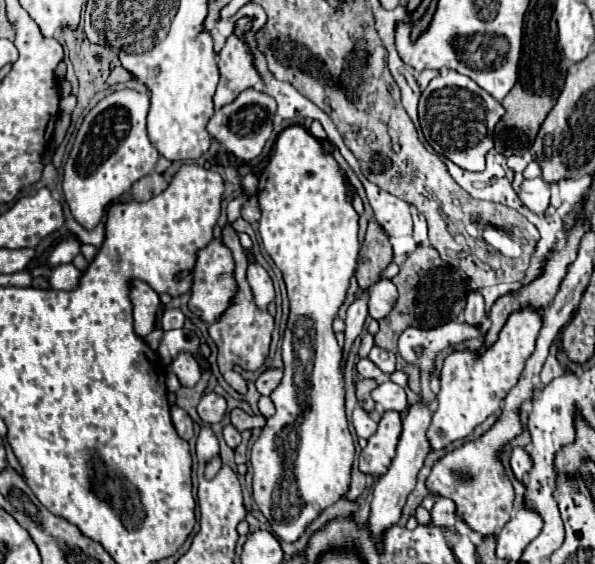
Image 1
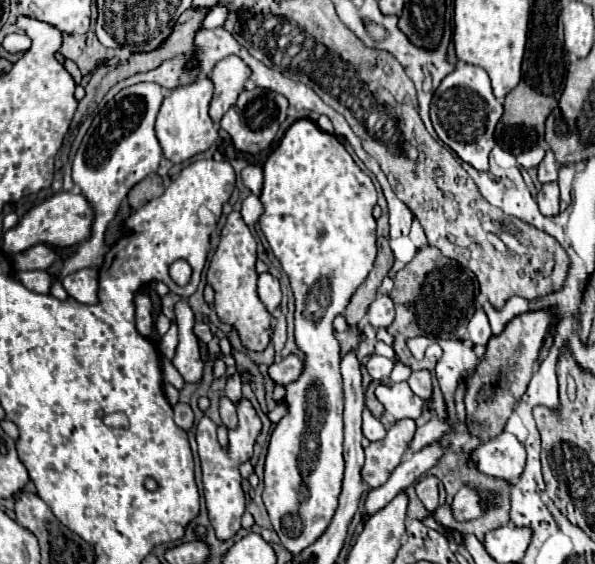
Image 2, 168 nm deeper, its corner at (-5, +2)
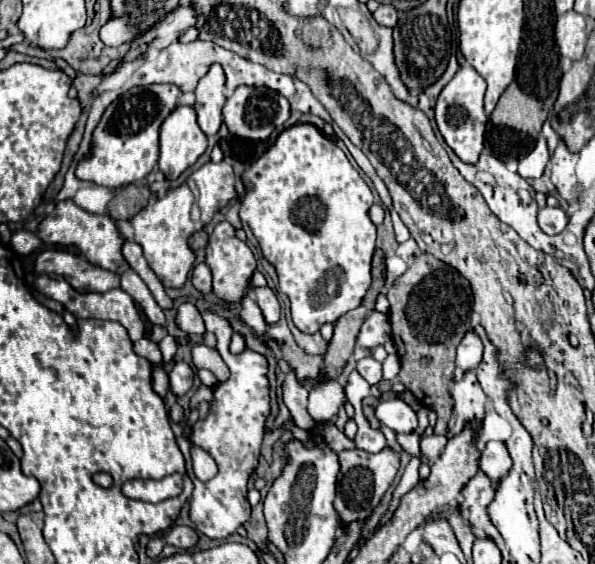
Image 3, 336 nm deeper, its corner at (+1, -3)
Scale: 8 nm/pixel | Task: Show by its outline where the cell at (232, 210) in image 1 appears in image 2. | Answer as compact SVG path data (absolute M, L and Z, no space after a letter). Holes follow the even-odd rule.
M232 211L228 215L228 221L222 229L220 245L210 261L206 281L216 291L216 313L222 323L232 325L238 331L238 337L242 345L250 351L264 351L272 337L272 315L262 305L258 293L256 293L256 279L258 273L254 269L256 263L256 241L242 221L242 215L238 211Z

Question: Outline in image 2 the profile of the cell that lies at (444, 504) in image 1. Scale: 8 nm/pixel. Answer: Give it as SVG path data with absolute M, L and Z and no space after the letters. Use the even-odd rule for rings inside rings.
M462 487L456 493L450 509L452 509L452 515L456 521L470 521L484 513L484 509L480 507L480 497L474 487Z

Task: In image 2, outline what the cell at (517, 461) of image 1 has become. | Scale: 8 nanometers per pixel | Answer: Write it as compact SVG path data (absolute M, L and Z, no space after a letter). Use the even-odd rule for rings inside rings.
M502 431L490 441L476 439L472 441L472 447L466 451L474 453L478 469L486 475L516 481L526 467L526 449L512 433ZM472 447L476 447L476 451L472 451Z

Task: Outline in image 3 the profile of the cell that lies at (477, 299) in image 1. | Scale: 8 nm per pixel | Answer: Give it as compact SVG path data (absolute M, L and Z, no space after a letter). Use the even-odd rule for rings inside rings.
M470 330L460 346L456 348L456 366L462 370L462 372L468 372L468 370L474 370L478 368L478 364L482 362L482 342L480 338L476 336L474 330Z

